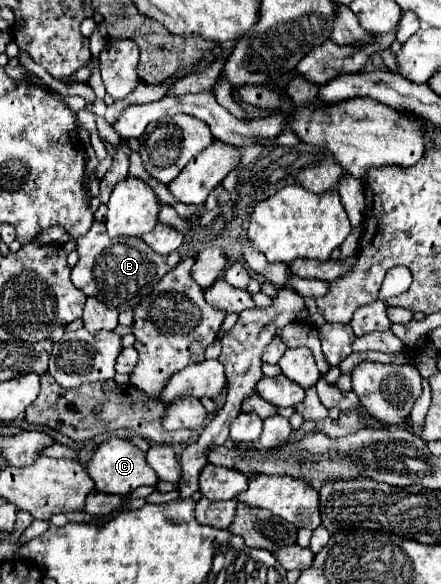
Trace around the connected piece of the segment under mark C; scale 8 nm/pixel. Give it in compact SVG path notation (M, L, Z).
M109 437L107 441L103 441L97 447L95 455L91 457L87 465L87 473L93 479L95 489L107 495L127 495L141 485L157 485L157 475L145 461L145 453L123 437Z

